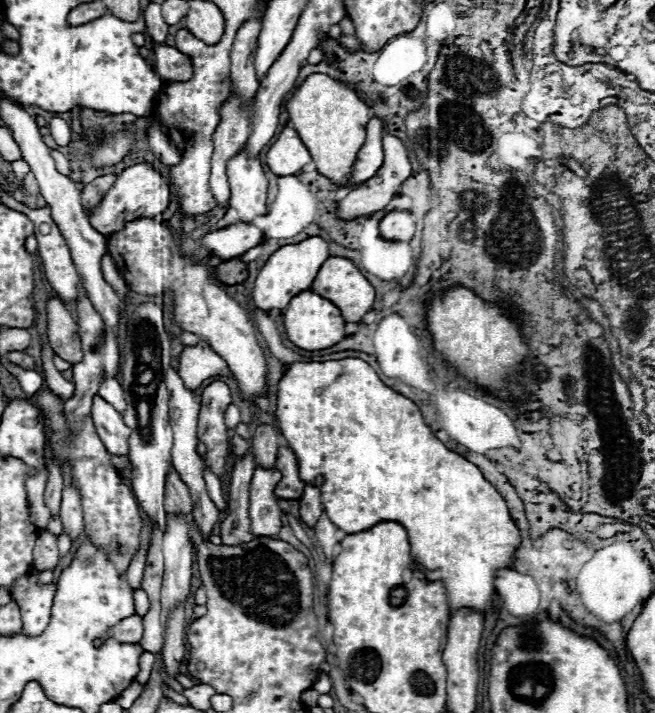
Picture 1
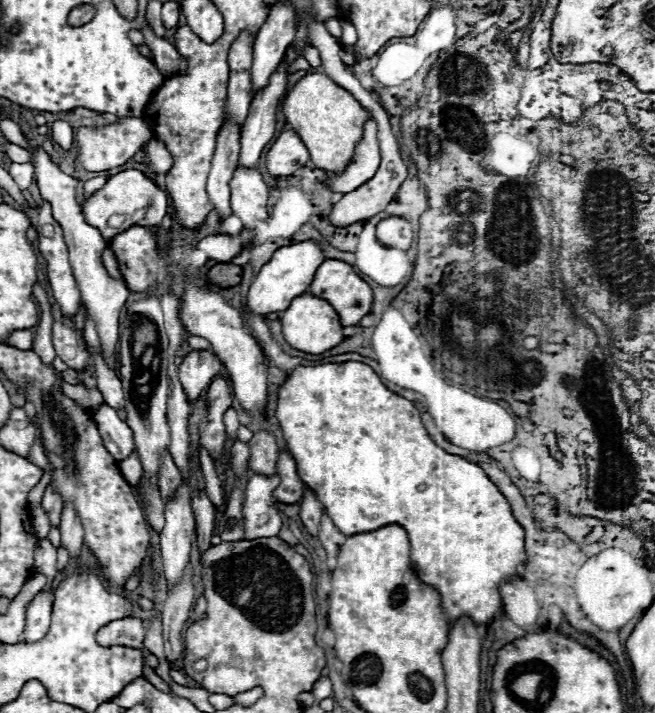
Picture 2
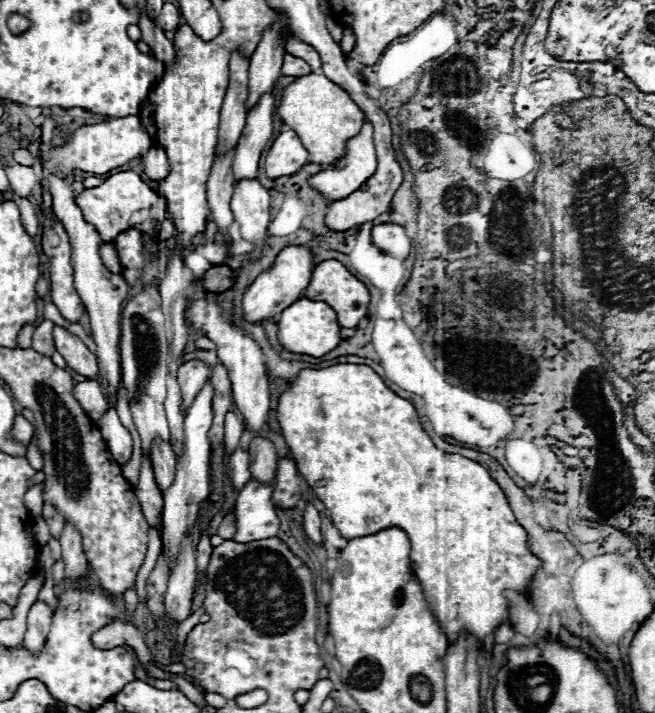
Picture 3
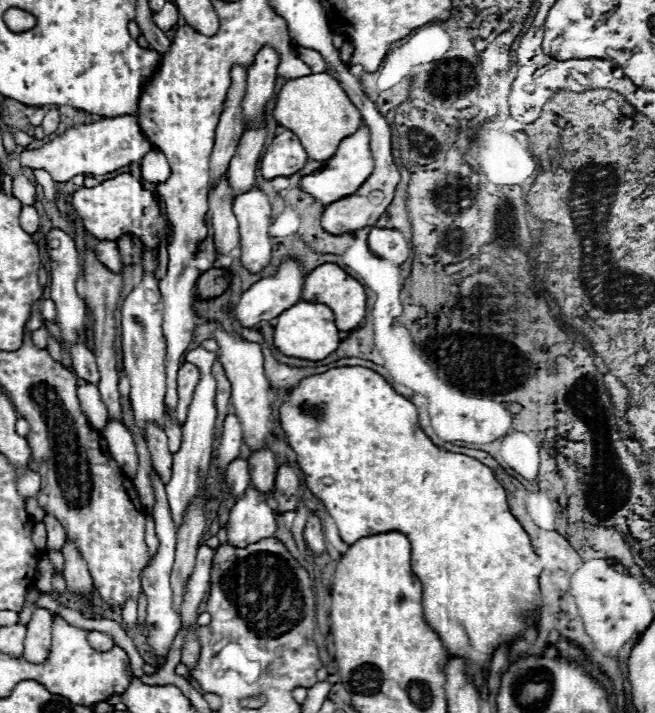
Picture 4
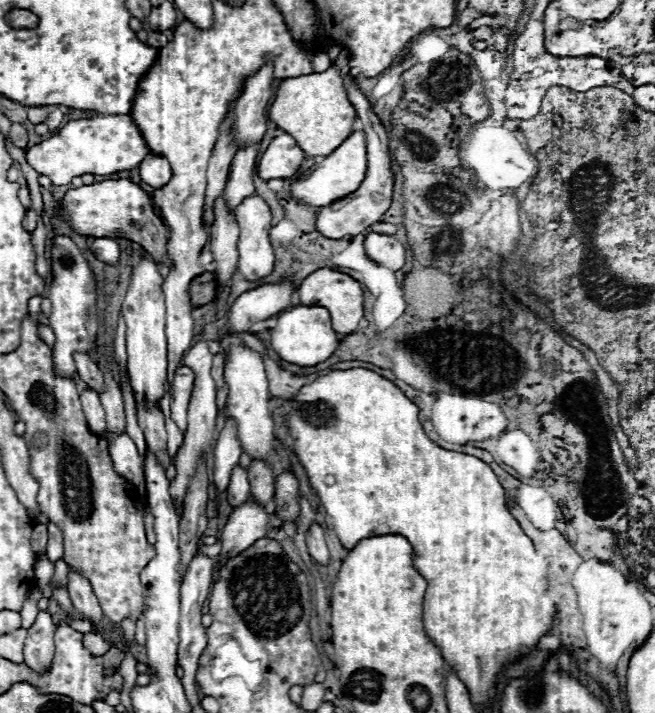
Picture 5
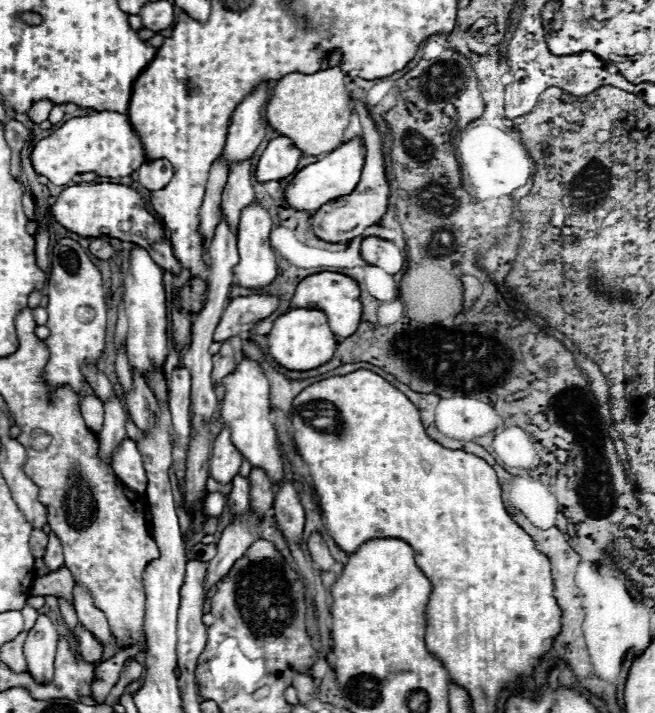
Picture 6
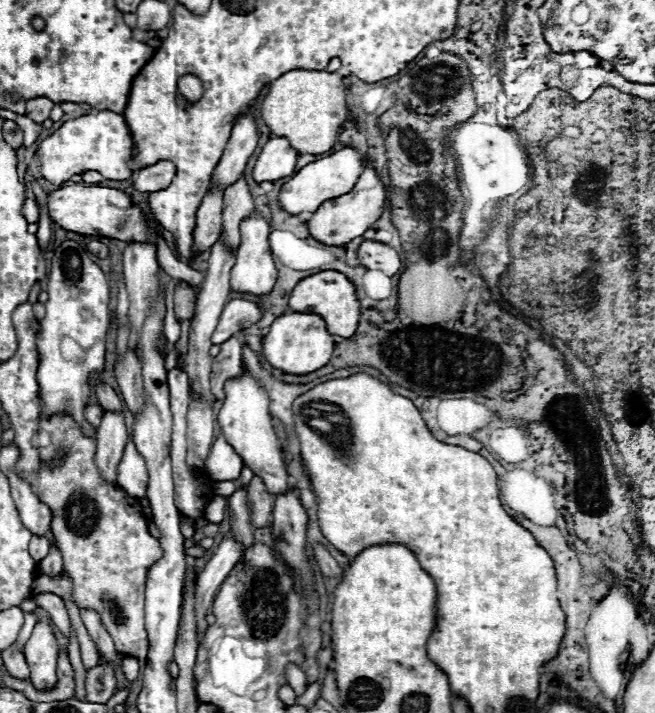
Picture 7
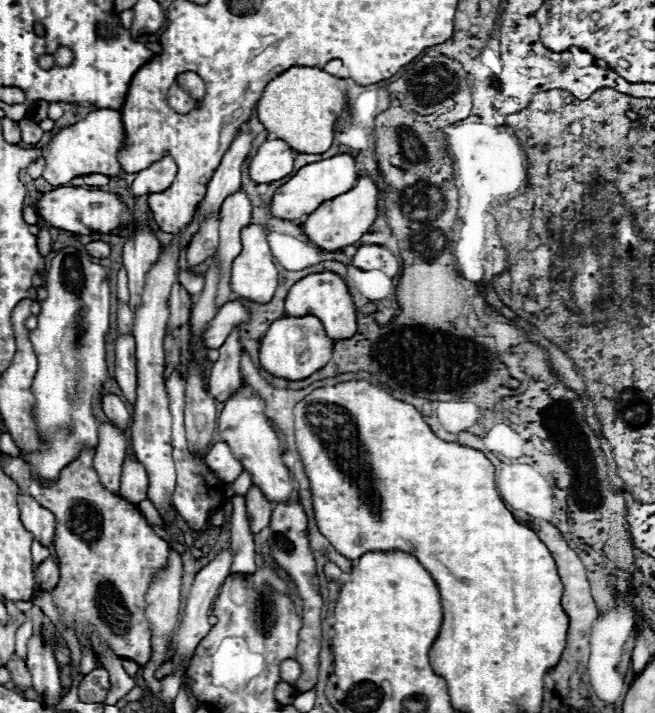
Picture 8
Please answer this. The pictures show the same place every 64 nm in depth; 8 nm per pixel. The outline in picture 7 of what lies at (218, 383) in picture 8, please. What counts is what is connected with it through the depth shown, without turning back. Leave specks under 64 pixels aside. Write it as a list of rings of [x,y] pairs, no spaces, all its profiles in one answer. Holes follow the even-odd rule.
[[[232,336],[220,344],[220,354],[212,362],[212,394],[216,400],[224,400],[224,384],[242,374],[242,342],[238,336]]]

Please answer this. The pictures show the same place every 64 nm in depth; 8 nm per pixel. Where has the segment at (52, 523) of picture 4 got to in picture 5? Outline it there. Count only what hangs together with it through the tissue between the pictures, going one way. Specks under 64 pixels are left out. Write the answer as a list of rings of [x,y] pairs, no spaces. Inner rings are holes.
[[[50,522],[48,524],[48,546],[46,546],[46,556],[50,562],[58,562],[62,560],[62,532]]]

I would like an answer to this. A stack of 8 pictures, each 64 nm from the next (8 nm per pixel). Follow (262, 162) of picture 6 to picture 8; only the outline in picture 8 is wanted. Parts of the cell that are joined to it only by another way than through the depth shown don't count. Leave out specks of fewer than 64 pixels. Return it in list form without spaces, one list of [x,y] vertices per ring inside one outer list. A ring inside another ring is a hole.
[[[266,140],[250,160],[250,178],[256,184],[276,182],[292,172],[294,150],[284,140]]]

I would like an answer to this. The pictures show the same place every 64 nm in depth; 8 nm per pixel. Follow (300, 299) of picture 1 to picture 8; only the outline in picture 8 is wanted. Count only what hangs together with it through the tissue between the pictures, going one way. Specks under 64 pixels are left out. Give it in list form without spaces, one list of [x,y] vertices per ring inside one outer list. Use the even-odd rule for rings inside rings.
[[[284,316],[274,320],[260,342],[260,366],[276,378],[300,380],[312,376],[316,370],[324,368],[332,356],[334,340],[330,340],[324,332],[324,326],[314,316]]]

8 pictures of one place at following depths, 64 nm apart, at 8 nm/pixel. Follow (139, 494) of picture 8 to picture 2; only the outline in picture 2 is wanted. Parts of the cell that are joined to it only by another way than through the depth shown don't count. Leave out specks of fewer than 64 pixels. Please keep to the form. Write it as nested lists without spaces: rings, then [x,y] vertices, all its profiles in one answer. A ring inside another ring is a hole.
[[[102,404],[96,412],[94,412],[94,422],[100,430],[100,436],[104,440],[104,446],[108,448],[108,452],[118,460],[126,460],[132,450],[134,450],[134,442],[132,442],[132,430],[128,428],[126,422],[122,422],[116,414],[114,408]]]

